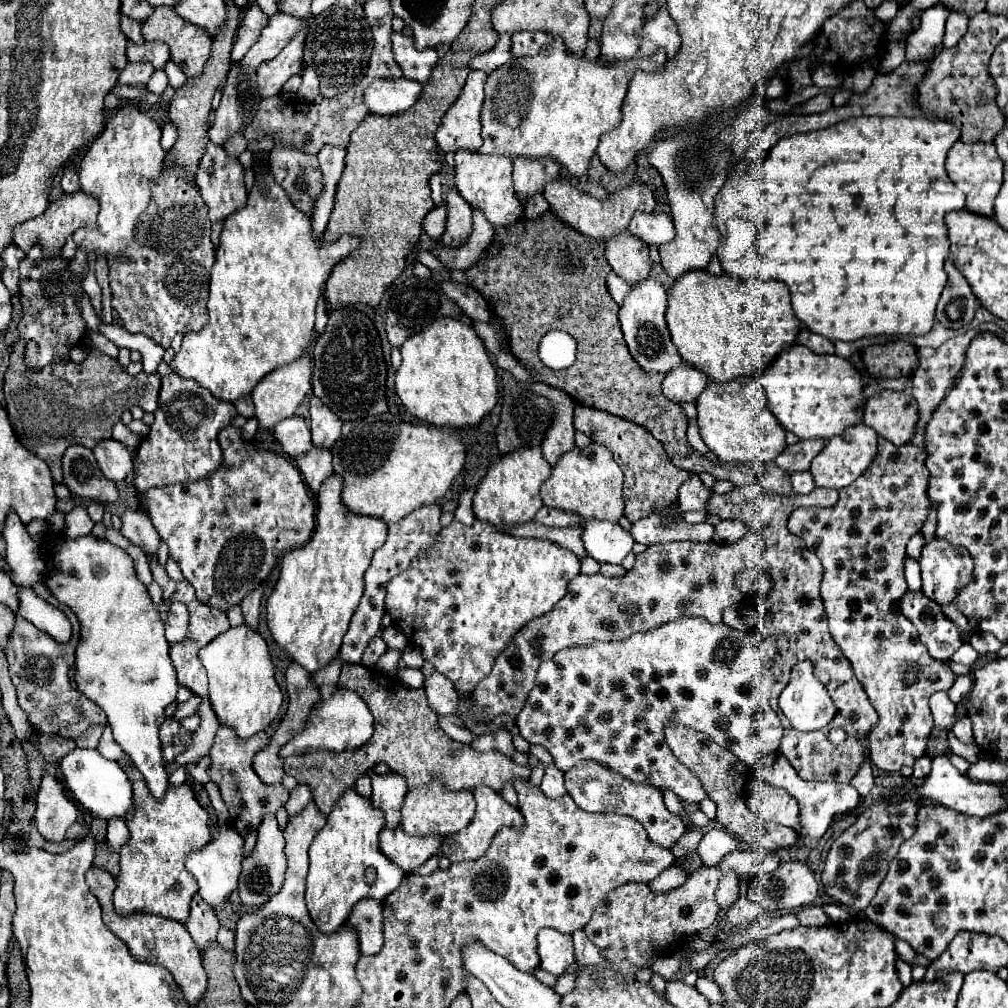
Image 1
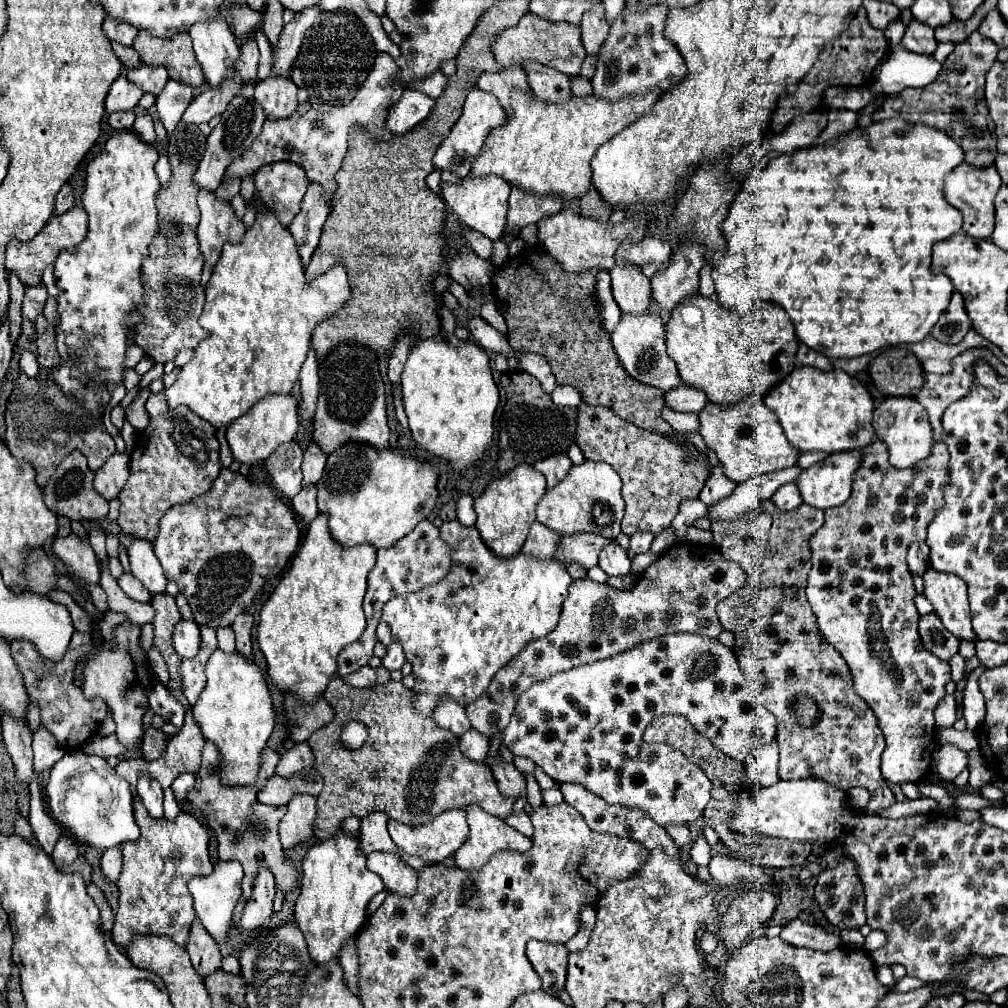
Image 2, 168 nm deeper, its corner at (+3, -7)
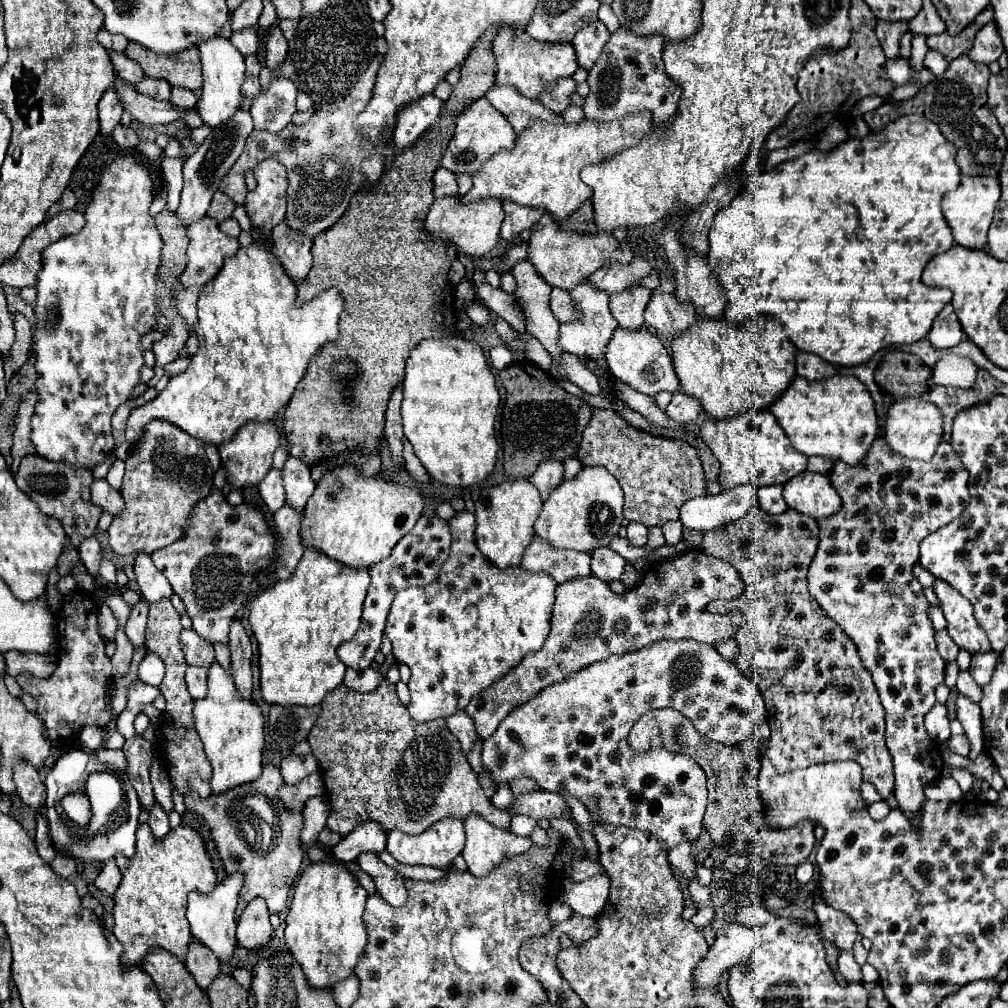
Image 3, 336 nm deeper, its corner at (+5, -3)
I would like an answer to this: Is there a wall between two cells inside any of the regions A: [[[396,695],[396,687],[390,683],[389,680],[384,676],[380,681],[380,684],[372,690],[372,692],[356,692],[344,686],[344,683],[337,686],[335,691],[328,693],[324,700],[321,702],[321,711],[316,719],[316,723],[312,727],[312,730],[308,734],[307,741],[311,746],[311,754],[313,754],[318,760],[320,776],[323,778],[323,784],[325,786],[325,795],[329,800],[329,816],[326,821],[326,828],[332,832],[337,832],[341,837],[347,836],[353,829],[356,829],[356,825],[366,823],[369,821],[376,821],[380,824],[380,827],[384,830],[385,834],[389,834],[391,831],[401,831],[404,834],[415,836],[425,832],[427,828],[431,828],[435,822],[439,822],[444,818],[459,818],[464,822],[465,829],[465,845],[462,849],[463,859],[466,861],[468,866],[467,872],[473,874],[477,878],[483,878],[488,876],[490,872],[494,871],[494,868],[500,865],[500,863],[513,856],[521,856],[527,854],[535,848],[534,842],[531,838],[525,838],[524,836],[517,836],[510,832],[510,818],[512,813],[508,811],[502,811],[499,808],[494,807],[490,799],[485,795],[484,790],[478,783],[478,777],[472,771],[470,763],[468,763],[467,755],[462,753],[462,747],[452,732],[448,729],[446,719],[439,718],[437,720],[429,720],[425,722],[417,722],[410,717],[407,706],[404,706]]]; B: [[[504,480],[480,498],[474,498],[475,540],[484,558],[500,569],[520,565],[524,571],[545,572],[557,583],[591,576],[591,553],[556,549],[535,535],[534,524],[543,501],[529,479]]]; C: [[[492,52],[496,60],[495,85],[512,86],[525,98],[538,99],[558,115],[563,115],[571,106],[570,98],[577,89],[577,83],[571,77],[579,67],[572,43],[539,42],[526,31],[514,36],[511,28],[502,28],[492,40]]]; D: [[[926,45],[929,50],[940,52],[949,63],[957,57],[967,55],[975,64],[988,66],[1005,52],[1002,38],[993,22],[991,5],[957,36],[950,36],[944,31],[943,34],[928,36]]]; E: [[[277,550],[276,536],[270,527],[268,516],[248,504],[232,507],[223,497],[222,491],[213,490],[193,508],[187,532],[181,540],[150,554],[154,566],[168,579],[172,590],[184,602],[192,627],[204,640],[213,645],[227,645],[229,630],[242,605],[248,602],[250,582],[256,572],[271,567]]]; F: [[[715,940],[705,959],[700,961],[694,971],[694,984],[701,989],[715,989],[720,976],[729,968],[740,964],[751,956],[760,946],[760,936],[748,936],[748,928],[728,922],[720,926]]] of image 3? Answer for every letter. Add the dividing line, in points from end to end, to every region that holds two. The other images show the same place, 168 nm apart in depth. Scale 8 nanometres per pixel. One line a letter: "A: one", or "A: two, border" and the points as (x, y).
A: two, border (462, 820), (471, 814), (479, 815), (496, 827), (508, 830)
B: two, border (535, 535), (523, 551), (520, 564)
C: two, border (570, 77), (561, 77), (550, 81), (536, 98)
D: two, border (992, 21), (990, 20), (986, 23), (975, 34), (967, 54)
E: one
F: one

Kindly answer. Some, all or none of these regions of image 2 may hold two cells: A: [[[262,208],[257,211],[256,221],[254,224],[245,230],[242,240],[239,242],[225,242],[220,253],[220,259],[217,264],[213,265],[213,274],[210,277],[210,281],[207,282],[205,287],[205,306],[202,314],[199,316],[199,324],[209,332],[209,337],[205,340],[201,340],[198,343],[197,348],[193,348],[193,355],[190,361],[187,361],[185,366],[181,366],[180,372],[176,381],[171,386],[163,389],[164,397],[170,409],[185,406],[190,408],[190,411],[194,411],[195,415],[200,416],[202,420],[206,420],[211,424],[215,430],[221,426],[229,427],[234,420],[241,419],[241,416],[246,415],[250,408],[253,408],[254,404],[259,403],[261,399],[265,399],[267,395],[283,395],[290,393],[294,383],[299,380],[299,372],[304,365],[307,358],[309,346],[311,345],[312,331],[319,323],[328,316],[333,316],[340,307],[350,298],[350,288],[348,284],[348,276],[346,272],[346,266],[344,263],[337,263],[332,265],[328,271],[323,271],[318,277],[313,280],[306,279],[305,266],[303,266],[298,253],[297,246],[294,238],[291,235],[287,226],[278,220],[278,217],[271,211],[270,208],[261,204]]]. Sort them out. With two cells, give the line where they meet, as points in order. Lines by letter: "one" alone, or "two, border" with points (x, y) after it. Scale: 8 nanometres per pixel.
A: one

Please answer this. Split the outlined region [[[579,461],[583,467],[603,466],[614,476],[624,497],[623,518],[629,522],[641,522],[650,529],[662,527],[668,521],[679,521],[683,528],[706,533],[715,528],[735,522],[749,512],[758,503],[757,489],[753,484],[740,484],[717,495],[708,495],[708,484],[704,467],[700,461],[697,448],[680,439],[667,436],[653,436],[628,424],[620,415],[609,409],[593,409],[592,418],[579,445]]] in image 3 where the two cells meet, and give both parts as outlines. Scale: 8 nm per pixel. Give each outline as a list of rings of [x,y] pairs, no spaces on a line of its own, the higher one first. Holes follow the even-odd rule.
[[[593,409],[592,418],[579,445],[583,467],[603,466],[614,476],[624,497],[623,518],[641,522],[650,529],[679,519],[679,508],[686,500],[708,495],[708,484],[697,448],[680,439],[653,436],[628,424],[609,409]]]
[[[740,484],[717,495],[704,495],[686,500],[679,508],[683,528],[706,533],[735,522],[758,503],[753,484]]]

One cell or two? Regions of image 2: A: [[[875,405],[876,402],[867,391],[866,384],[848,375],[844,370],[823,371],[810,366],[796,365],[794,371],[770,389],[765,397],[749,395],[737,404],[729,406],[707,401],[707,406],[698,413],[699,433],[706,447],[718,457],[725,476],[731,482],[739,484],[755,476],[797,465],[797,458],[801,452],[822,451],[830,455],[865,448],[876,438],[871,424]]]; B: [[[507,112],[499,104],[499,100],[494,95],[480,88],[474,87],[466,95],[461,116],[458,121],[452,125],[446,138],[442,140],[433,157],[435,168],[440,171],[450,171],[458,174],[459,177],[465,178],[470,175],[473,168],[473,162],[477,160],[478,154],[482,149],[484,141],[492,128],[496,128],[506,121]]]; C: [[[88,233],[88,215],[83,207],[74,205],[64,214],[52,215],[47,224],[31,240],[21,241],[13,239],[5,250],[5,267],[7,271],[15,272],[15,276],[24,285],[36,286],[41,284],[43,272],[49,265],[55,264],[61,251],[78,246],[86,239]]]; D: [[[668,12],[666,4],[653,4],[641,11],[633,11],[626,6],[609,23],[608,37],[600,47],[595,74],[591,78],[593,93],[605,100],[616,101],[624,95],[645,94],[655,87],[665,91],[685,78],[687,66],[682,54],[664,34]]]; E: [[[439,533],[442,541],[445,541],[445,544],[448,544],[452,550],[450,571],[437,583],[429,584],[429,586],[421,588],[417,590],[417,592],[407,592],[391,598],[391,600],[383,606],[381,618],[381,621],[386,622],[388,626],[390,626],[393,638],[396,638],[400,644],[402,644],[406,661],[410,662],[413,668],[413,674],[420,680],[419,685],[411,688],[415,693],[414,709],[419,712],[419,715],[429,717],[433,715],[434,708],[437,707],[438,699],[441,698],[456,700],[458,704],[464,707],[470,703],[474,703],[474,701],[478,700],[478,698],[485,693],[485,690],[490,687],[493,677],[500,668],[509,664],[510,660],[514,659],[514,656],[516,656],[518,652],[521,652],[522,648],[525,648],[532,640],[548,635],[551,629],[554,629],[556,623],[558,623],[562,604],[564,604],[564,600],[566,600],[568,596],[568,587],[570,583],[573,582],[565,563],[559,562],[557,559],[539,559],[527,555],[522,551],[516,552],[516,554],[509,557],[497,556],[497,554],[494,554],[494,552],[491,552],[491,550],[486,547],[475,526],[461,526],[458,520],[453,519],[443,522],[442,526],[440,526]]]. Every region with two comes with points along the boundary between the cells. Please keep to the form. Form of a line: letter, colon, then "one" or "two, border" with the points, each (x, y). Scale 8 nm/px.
A: two, border (763, 397), (765, 405), (777, 419), (785, 437), (800, 452)
B: one
C: one
D: one
E: one

